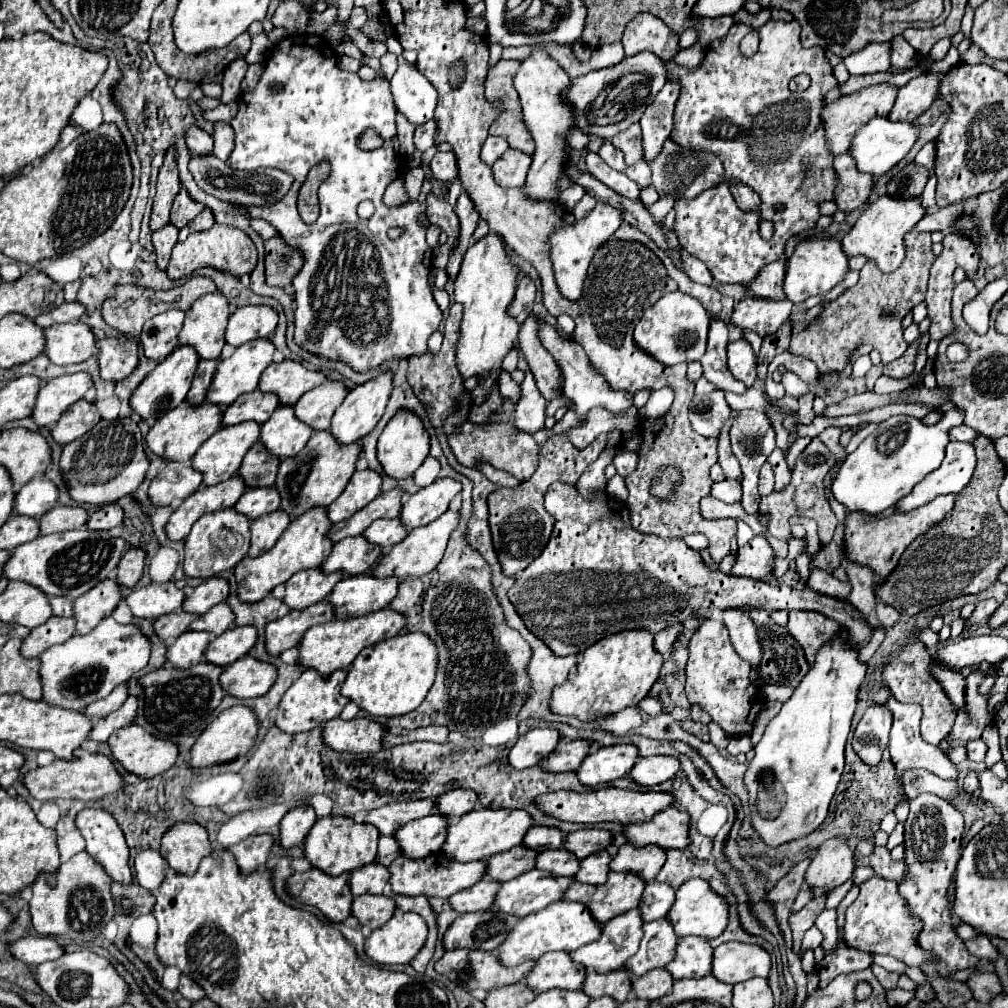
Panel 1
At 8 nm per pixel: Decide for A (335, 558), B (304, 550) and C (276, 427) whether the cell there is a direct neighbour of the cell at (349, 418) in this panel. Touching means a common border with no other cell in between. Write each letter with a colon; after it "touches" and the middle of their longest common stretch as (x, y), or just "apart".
A: apart
B: apart
C: apart

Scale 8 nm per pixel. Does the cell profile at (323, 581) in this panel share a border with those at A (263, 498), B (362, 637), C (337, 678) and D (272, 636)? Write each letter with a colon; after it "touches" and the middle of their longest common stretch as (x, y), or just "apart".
A: apart
B: apart
C: apart
D: touches (310, 605)

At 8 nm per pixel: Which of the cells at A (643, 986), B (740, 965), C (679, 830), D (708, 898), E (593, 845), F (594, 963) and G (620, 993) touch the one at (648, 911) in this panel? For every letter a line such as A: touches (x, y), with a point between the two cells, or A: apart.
A: apart
B: apart
C: apart
D: touches (673, 902)
E: apart
F: touches (641, 915)
G: apart

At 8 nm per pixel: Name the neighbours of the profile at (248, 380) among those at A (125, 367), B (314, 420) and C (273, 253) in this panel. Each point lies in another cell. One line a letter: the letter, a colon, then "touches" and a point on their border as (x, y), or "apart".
A: apart
B: apart
C: apart

